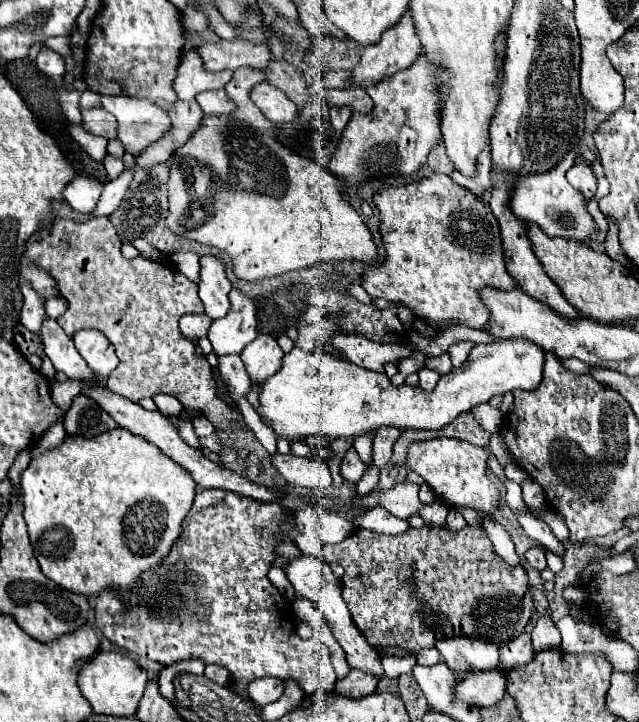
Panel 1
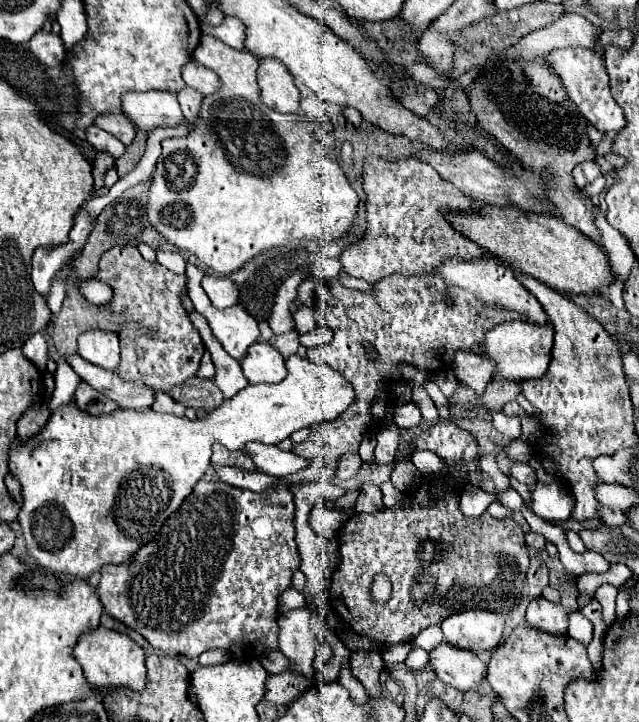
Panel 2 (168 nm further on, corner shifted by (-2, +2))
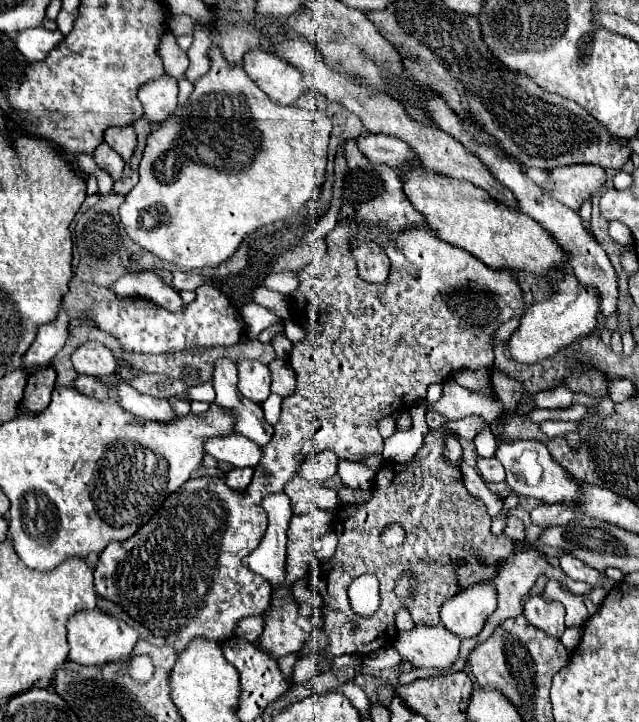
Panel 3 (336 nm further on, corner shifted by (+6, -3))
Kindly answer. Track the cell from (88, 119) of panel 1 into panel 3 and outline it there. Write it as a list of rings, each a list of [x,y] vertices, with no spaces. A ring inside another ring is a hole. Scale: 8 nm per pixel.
[[[108,127],[104,131],[104,141],[124,159],[128,161],[132,157],[132,151],[136,147],[136,133],[132,127]]]

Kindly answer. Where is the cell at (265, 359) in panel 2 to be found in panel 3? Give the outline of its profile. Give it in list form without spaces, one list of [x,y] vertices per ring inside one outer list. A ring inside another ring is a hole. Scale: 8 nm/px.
[[[252,359],[238,361],[238,391],[246,399],[262,403],[270,395],[270,383],[272,377],[268,365]]]

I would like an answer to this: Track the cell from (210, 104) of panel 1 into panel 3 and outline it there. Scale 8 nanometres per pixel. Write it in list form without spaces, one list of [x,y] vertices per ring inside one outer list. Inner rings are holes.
[[[168,33],[168,37],[164,37],[164,45],[160,47],[160,57],[164,61],[164,69],[170,77],[180,79],[186,69],[188,69],[188,57],[186,53],[176,45],[176,39],[172,33]]]

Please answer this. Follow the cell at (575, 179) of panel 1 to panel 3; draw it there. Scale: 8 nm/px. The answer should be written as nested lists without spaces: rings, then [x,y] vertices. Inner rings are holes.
[[[570,165],[564,169],[554,169],[550,179],[550,197],[578,211],[582,201],[590,199],[592,193],[600,191],[600,187],[606,183],[606,171],[598,165]]]

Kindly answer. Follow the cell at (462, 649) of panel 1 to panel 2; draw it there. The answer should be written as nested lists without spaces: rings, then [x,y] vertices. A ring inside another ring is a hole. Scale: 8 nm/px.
[[[464,610],[442,620],[444,640],[472,652],[494,650],[502,640],[504,614],[488,610]]]

